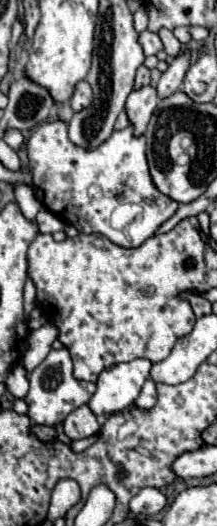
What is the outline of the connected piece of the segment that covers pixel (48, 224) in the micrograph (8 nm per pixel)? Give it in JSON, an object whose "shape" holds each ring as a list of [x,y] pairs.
{"shape":[[[43,207],[37,215],[37,227],[41,233],[55,233],[55,231],[63,229],[63,221],[55,213],[51,213],[49,209]]]}

